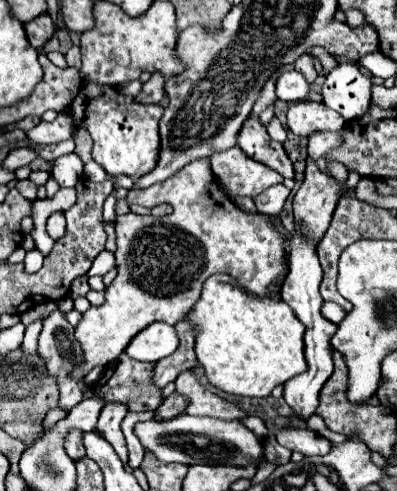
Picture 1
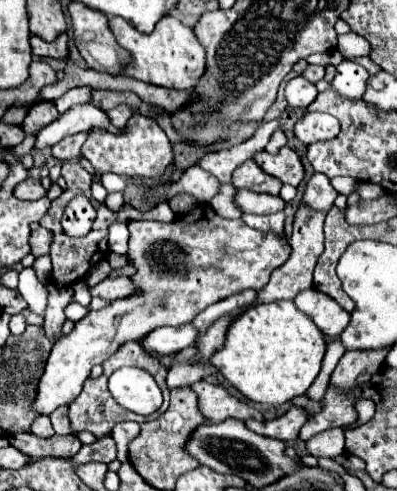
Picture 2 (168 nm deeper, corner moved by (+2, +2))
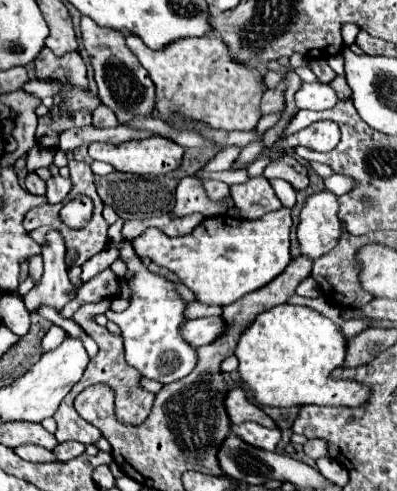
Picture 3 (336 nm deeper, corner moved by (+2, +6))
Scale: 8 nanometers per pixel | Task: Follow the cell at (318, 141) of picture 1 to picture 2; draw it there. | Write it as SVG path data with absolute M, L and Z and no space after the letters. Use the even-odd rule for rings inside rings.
M314 174L306 186L306 192L302 196L302 204L316 210L316 212L328 212L334 206L338 192L332 188L330 180L324 174Z

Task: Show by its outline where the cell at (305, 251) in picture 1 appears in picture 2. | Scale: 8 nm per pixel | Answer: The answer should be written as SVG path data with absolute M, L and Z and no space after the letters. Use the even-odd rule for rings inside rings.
M292 406L282 418L272 420L272 422L258 422L258 420L248 420L246 426L266 438L276 438L276 440L296 440L302 424L306 422L306 412L298 406Z

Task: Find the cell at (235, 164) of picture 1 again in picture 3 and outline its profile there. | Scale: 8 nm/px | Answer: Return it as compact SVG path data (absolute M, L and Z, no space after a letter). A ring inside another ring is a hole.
M264 176L248 178L244 184L232 184L230 192L236 202L236 208L244 212L242 218L248 220L256 220L282 206L274 194L272 184Z

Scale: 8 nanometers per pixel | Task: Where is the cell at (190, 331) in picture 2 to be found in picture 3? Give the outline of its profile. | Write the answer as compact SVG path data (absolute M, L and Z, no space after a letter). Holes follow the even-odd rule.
M220 316L186 320L182 324L182 338L186 342L190 342L190 346L194 346L194 348L214 342L218 338L218 334L222 334L222 332L224 332L224 322Z

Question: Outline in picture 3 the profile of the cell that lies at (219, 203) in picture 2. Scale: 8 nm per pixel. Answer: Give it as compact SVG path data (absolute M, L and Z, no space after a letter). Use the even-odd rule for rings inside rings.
M318 120L318 122L302 128L300 132L278 141L275 148L264 148L255 160L270 158L270 154L278 154L278 152L284 152L288 148L296 148L296 146L308 146L318 152L328 152L338 144L338 140L340 140L338 124L332 120Z

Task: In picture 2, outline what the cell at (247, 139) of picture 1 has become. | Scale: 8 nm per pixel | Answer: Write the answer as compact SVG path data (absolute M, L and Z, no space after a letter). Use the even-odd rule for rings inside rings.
M284 146L276 156L272 156L268 152L260 152L260 154L256 154L254 162L266 174L278 178L282 184L298 186L304 178L304 166L302 166L298 154L294 150L290 150L288 146Z

